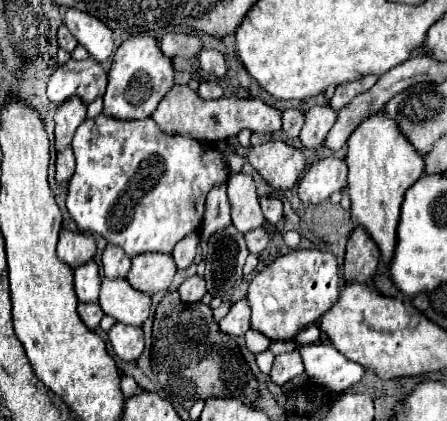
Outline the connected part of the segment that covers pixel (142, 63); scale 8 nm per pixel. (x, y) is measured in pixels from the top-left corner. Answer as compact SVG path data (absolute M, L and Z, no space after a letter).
M136 36L122 42L114 54L108 72L108 90L104 94L104 114L118 120L144 120L156 110L156 104L174 86L172 60L164 56L152 36Z

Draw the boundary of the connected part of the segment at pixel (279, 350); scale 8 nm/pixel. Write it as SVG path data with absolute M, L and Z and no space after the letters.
M272 340L270 342L270 350L274 352L274 354L284 354L284 352L292 352L296 348L296 344L294 344L294 340Z

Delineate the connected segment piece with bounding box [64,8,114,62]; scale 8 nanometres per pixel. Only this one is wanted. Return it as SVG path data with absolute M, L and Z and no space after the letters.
M70 8L66 12L64 22L72 32L72 36L78 40L78 44L84 46L94 60L104 62L114 52L112 30L98 18Z

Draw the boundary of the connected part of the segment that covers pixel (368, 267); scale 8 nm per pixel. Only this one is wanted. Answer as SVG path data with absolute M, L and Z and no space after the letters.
M356 226L350 234L344 258L344 280L346 282L368 282L378 268L380 252L376 242L364 232L364 228Z

